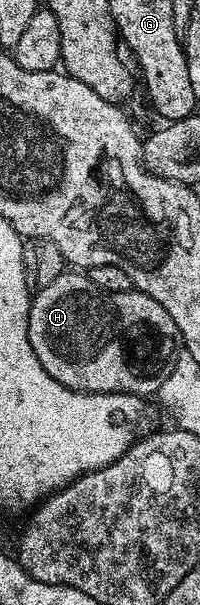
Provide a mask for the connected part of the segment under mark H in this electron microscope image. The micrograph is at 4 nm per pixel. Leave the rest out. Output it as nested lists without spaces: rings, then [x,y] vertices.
[[[63,271],[48,287],[33,294],[26,330],[36,359],[40,359],[44,371],[48,371],[56,383],[77,393],[134,393],[141,398],[145,398],[146,393],[157,394],[164,379],[171,376],[168,362],[176,353],[174,341],[176,345],[179,340],[172,315],[168,315],[156,299],[137,291],[109,293],[98,289],[82,271]]]

